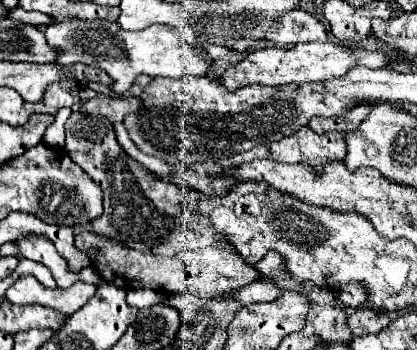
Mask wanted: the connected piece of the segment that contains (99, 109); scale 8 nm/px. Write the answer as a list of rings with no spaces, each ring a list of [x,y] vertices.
[[[130,97],[130,99],[88,99],[80,111],[86,115],[104,115],[110,123],[122,123],[128,113],[138,111],[142,105],[140,97]]]

